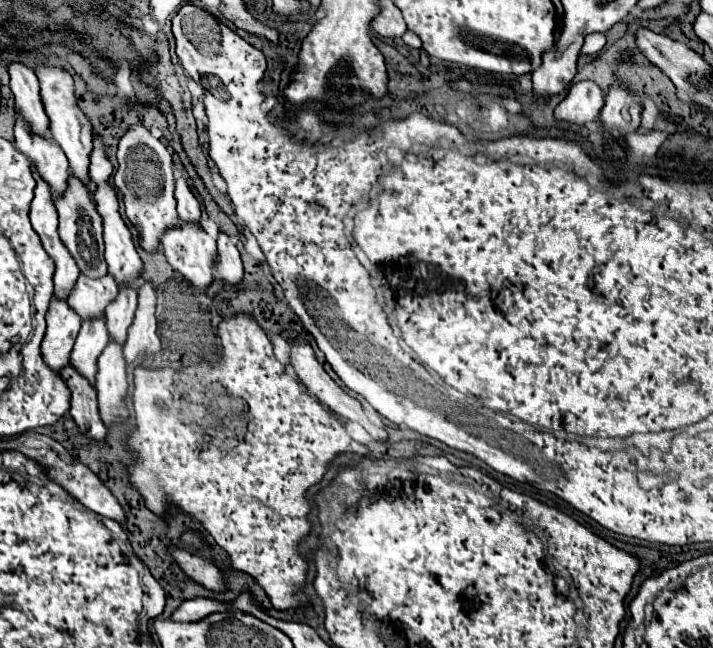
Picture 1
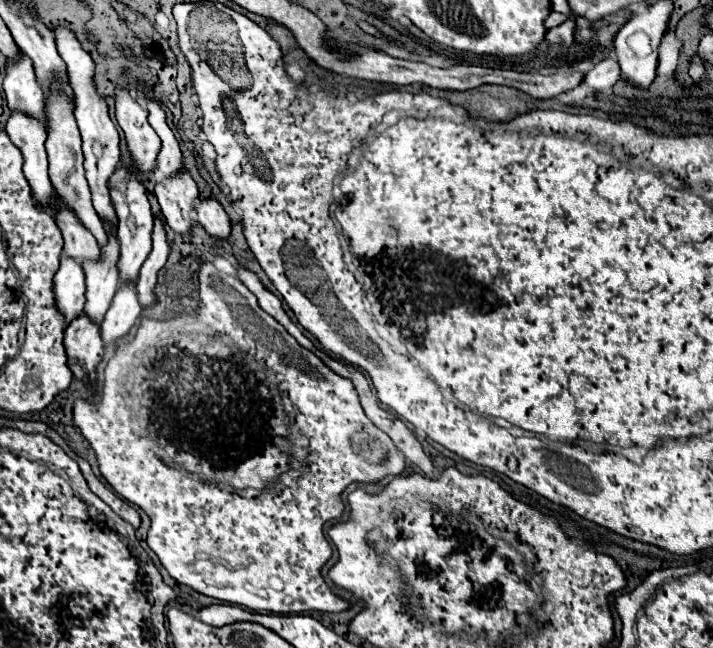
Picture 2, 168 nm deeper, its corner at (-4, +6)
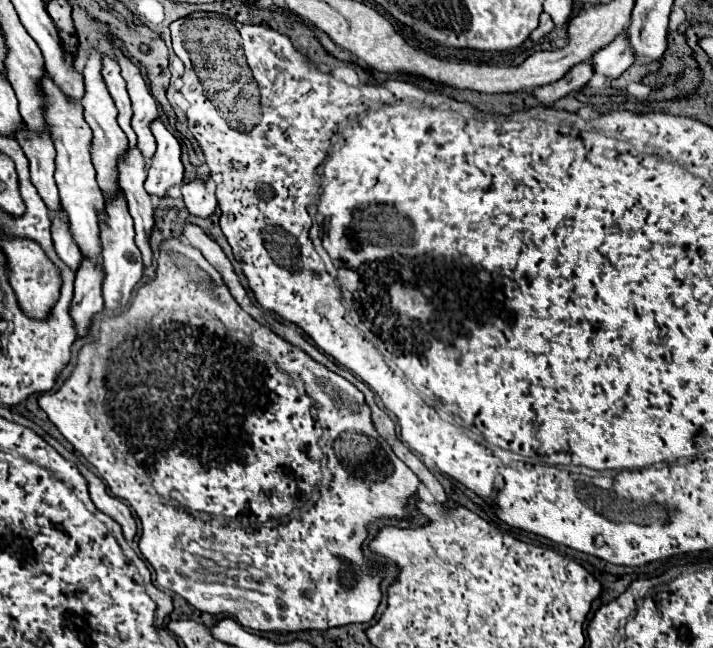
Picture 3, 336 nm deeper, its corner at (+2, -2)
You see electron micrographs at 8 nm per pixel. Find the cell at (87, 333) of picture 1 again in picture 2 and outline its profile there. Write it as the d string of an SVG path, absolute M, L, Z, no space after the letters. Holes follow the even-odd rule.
M109 238L109 244L101 248L101 252L103 260L99 264L83 264L87 284L85 316L97 326L101 326L101 322L105 320L105 314L117 292L115 260L119 258L119 242L115 238Z

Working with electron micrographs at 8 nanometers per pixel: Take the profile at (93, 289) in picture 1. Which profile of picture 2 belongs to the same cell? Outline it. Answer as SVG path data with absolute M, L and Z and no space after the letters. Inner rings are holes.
M59 202L57 226L63 232L65 256L71 256L77 262L85 262L85 260L97 262L97 260L101 260L101 248L97 246L91 232L87 232L87 228L83 228L83 224L79 224L75 214L71 210L67 210L67 206L61 204L61 202Z

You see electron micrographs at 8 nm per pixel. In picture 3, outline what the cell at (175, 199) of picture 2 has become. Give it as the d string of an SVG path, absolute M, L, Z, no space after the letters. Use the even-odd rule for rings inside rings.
M161 118L151 122L151 132L157 142L157 150L151 158L149 176L145 180L145 190L153 196L165 196L173 184L183 182L183 162L181 146L177 138L163 126Z

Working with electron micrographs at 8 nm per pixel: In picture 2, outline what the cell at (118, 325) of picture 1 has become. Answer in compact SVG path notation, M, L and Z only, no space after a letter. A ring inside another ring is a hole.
M119 168L111 178L111 198L115 210L119 212L119 244L121 256L117 262L119 268L119 286L135 284L139 278L139 270L151 252L151 232L153 232L153 212L149 208L149 200L145 196L145 186L133 176L129 170Z

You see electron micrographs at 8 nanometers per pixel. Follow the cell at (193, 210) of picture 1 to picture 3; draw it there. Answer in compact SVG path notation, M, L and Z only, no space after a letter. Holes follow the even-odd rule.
M113 44L113 50L115 50L115 60L121 66L121 76L127 82L131 102L133 102L131 126L137 134L137 146L141 148L141 152L147 160L147 166L149 166L149 160L153 158L153 148L155 148L153 134L149 132L149 120L153 120L153 116L159 116L157 102L151 96L151 92L149 92L149 88L141 76L141 70L119 50L117 44Z

